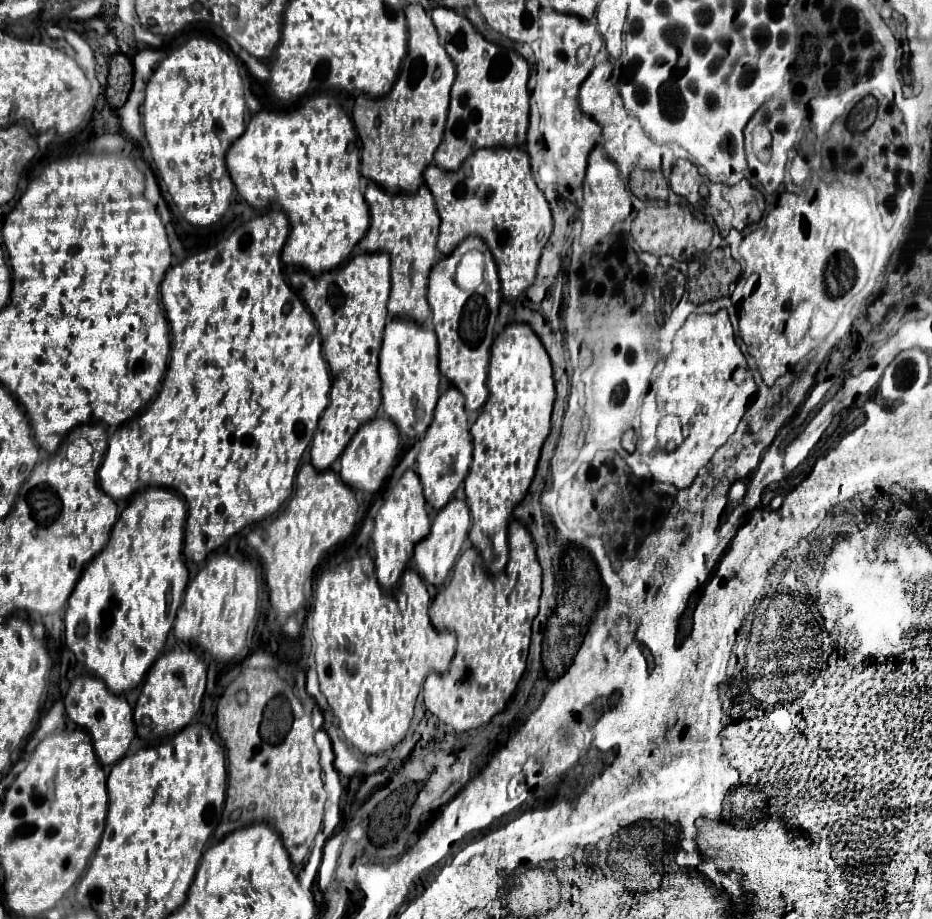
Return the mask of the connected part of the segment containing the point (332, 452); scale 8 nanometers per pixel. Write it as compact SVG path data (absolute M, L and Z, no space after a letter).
M373 253L357 255L347 265L329 271L327 275L311 277L305 271L293 271L289 277L291 287L301 295L301 301L317 323L321 349L333 377L329 405L319 419L311 445L311 463L317 471L331 469L357 429L371 421L381 405L377 357L387 323L387 299L391 291L389 275L389 255Z

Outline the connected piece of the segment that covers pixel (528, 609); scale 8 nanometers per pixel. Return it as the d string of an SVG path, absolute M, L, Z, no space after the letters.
M513 521L509 525L509 563L505 569L505 577L485 575L483 561L475 549L467 549L459 557L449 583L441 587L429 611L431 623L437 631L451 631L457 635L457 651L449 671L445 675L429 675L423 689L425 707L437 717L437 721L451 725L457 733L465 733L487 725L497 713L501 713L507 707L525 671L531 641L531 625L539 609L539 595L541 595L541 567L537 563L531 535L519 521Z

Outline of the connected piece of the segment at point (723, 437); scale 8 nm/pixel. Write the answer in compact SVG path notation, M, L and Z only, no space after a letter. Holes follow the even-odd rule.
M723 309L717 315L689 315L685 325L677 331L673 339L673 351L667 357L665 369L643 399L641 461L649 467L653 479L657 483L675 485L677 489L687 489L695 481L699 469L705 467L715 451L725 445L727 439L735 433L741 417L753 405L753 395L755 381L747 367L745 355L737 347L727 311ZM669 419L675 419L675 425L663 425Z

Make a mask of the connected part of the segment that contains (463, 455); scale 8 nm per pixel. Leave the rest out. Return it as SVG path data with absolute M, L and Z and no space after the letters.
M449 387L437 401L433 423L429 425L425 437L421 439L421 449L417 455L417 475L421 479L425 499L431 509L439 511L455 497L457 489L469 475L471 461L473 461L473 443L463 395L455 387Z

